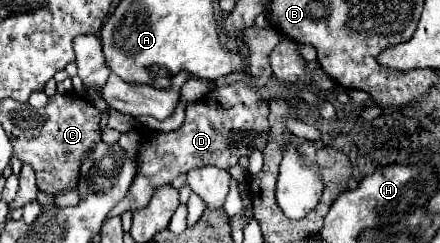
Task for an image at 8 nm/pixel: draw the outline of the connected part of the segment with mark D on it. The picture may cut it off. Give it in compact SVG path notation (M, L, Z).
M243 81L213 89L203 101L185 107L185 123L171 133L153 131L141 145L137 153L137 179L133 179L127 197L111 211L111 215L121 215L121 211L135 211L149 203L155 187L169 185L175 177L187 175L195 167L217 165L221 169L235 167L239 157L249 157L251 151L263 151L269 141L269 103L259 95L259 91Z

